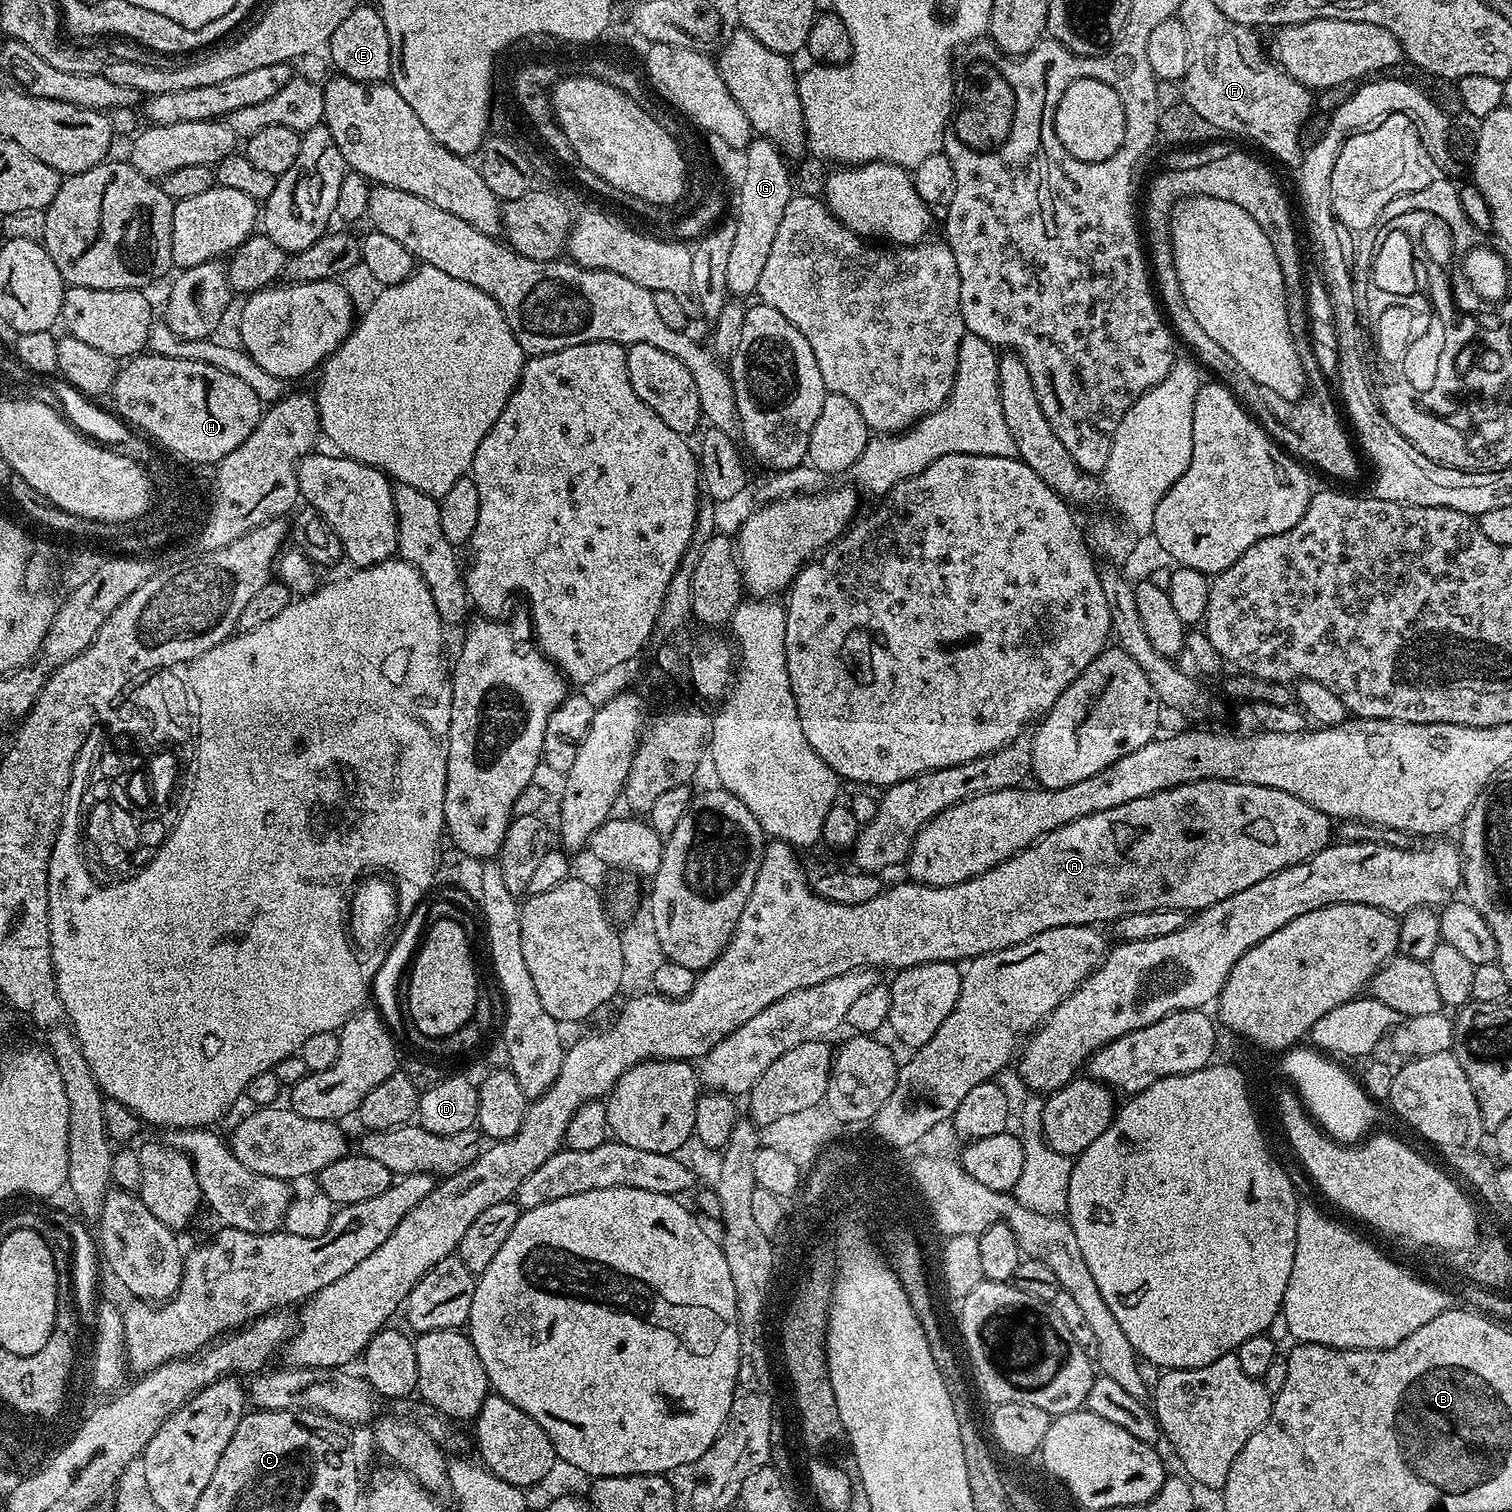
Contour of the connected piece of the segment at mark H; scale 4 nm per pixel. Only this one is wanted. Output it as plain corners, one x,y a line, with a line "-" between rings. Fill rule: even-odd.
149,351
131,357
125,364
128,365
125,368
123,365
117,371
110,393
111,399
116,399
115,415
145,437
151,438
161,449
169,448
173,453
168,452
173,457
181,456
192,464
215,465
245,443
260,422
262,401
254,390
250,390
250,386
246,386
246,382
234,378
234,374
226,374
206,362
166,358

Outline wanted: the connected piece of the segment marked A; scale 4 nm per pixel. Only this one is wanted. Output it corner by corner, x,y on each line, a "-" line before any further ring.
1199,780
1193,784
1183,784
1177,788
1162,790
1158,794
1150,794
1146,798
1134,798
1134,802
1126,802
1122,806
1114,806
1114,810
1102,810
1102,814
1090,814
1086,818
1078,818
1058,830
1046,833
1041,840
1037,840
1029,848
1023,848
1017,856
1012,856
1006,862
986,870
980,876
973,878
973,880
958,882
954,886
946,886
945,888
931,888
928,884
915,882
896,884
889,892
888,889
881,891
879,896
870,898
870,902
862,902
862,906
838,906
836,902
826,902
826,898
822,898
814,891
813,885
810,883
810,876
808,880
807,874
800,869
800,864
796,861
796,856
798,856
797,849
781,840
769,839
765,843
760,858
760,869
754,878
754,888
750,890
750,898
746,902
746,906
742,906
740,921
736,924
736,929
730,938
730,942
724,947
720,957
710,967
697,975
693,989
685,997
676,999
668,999
657,994
633,995
631,997
633,1000
628,1000
621,1006
620,1017
609,1028
604,1028
601,1032
594,1033
593,1036
582,1037
573,1048
571,1045
564,1053
562,1070
558,1074
554,1086
550,1086
550,1090
546,1090
546,1094
542,1094
537,1100
529,1103
528,1110
524,1114
524,1125
520,1127
518,1134
514,1134
506,1140
489,1143
471,1166
462,1169
453,1176
443,1177
433,1187
432,1192
426,1194
426,1198
422,1198
422,1202
418,1202
418,1206
414,1206
414,1210
410,1210
410,1214
406,1214
406,1218
402,1218
402,1222
394,1230
394,1234
390,1234
390,1238
386,1238
386,1242
382,1242
382,1246
378,1246
378,1250
374,1250
374,1254
370,1254
370,1258
358,1262
358,1266
354,1266
354,1270
350,1270
350,1274
338,1278
338,1282
334,1282
330,1286
322,1286
322,1290
318,1290
313,1296
309,1296
307,1300
303,1301
302,1307
299,1309
299,1311
301,1310
300,1324
298,1320
298,1327
286,1344
286,1352
288,1348
287,1363
298,1368
340,1368
341,1366
348,1366
348,1363
355,1356
357,1359
363,1353
364,1347
372,1340
373,1334
385,1327
391,1321
388,1319
395,1312
397,1315
401,1311
404,1301
407,1300
410,1294
410,1290
414,1290
414,1286
418,1281
435,1264
442,1262
442,1258
453,1255
459,1249
462,1242
462,1234
466,1234
466,1229
473,1224
474,1218
478,1218
478,1214
482,1214
482,1210
487,1210
490,1206
498,1206
498,1202
512,1200
515,1197
518,1186
522,1186
522,1182
526,1182
526,1178
530,1178
530,1174
534,1174
534,1170
538,1170
538,1166
542,1166
542,1162
546,1162
546,1158
550,1158
555,1152
560,1151
564,1143
566,1126
570,1126
570,1118
574,1118
574,1110
578,1110
590,1100
607,1097
611,1093
612,1087
618,1082
618,1078
622,1078
622,1074
626,1070
630,1070
636,1064
641,1064
643,1060
699,1061
707,1052
714,1050
714,1046
718,1046
718,1042
722,1042
722,1038
726,1038
731,1032
738,1030
738,1026
750,1022
750,1018
754,1018
754,1014
762,1014
762,1010
766,1010
766,1006
786,998
790,993
798,991
799,988
818,986
818,982
826,982
831,976
846,974
857,968
875,968
877,970
892,968
891,970
899,970
912,968
916,964
933,964
939,960
947,960
949,962
961,962
960,960
964,960
963,962
968,962
977,956
984,956
988,952
997,952
1003,948
1021,944
1030,938
1034,938
1034,934
1042,934
1042,930
1050,930
1058,926
1070,926
1071,924
1104,926
1111,921
1122,918
1126,914
1138,914
1142,910
1162,910
1163,908
1199,910
1201,908
1209,908
1214,906
1214,902
1222,902
1226,898
1230,898
1230,894
1238,894
1238,890
1246,890
1246,886
1254,886
1254,882
1262,882
1262,878
1270,878
1274,874
1278,874
1278,870
1286,870
1286,866
1294,866
1298,862
1308,860
1314,853
1328,847
1334,836
1334,824
1333,828
1332,824
1333,821
1329,816
1314,810
1314,806
1294,798
1294,794
1286,794
1286,790
1274,790
1270,786
1258,786
1257,784
1233,784
1231,780

